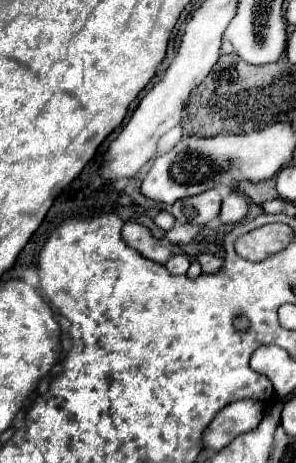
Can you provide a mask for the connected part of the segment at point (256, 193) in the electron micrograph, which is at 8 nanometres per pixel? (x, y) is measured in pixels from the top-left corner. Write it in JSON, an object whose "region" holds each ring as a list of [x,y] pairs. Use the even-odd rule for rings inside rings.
{"region":[[[243,181],[239,185],[239,191],[243,191],[247,197],[251,197],[253,203],[265,203],[267,199],[273,199],[273,181],[261,181],[261,183],[249,183]]]}

